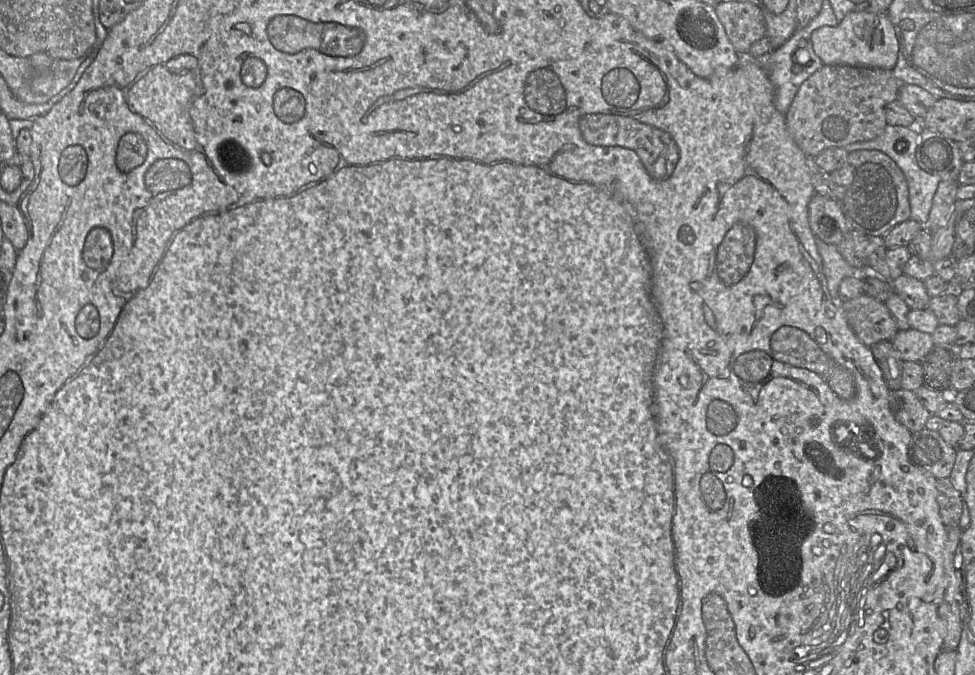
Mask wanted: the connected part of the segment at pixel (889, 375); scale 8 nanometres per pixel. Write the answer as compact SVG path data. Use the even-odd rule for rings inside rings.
M880 341L870 347L891 391L902 388L904 360L891 341Z

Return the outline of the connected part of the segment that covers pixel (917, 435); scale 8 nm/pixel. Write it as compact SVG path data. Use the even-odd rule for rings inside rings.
M926 427L912 433L910 462L937 479L949 478L956 460L957 448L949 445L938 431Z

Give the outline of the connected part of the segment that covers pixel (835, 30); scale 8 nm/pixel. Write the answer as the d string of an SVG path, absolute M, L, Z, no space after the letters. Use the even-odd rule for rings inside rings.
M849 12L837 26L823 26L811 35L813 50L825 65L849 65L893 70L899 43L887 13Z

